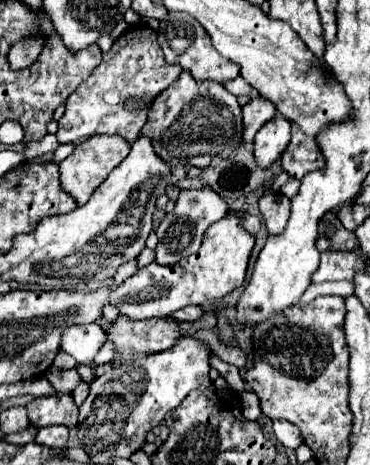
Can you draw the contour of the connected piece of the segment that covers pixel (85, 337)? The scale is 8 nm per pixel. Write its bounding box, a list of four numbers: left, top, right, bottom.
[63,323,107,369]

